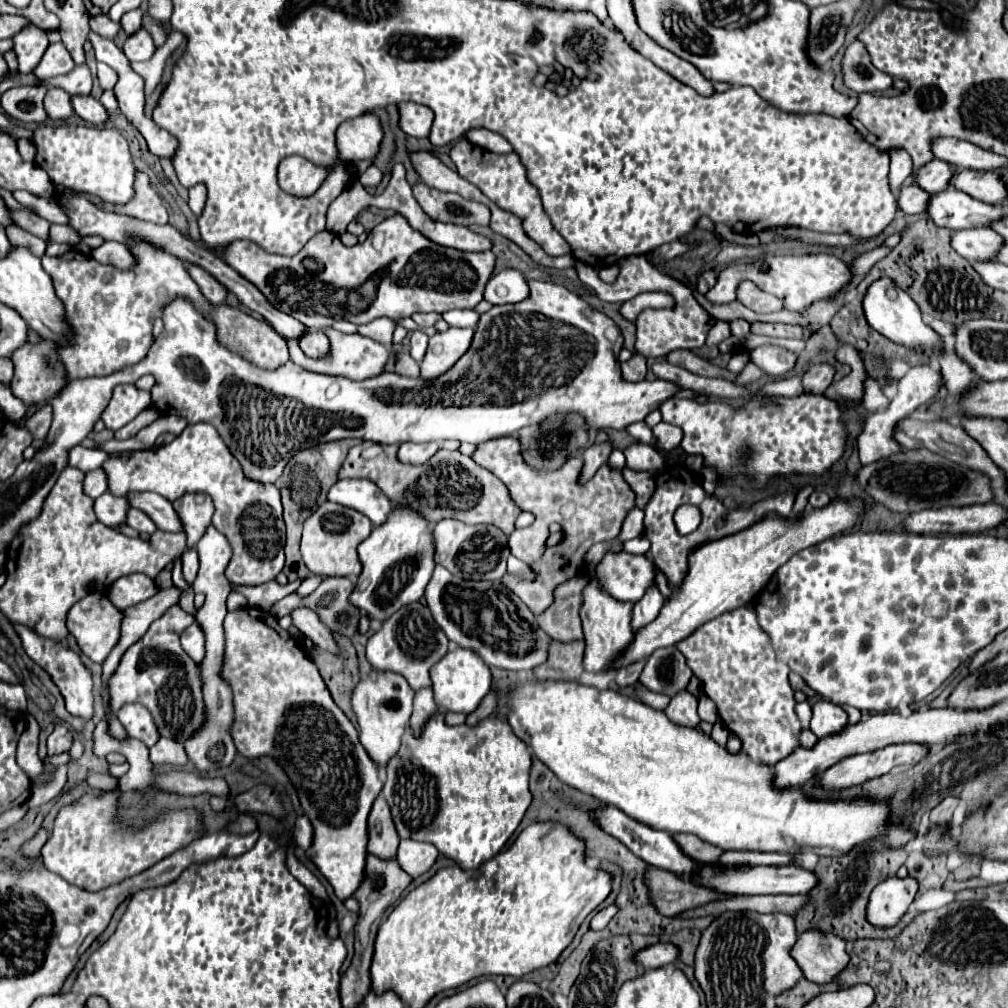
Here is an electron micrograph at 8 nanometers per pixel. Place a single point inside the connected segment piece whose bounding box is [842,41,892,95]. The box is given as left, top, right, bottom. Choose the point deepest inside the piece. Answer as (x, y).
(858, 74)

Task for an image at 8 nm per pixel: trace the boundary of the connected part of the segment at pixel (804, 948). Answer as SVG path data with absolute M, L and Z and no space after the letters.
M802 933L792 949L804 977L812 983L824 985L836 979L850 957L844 951L844 943L836 937L822 937L822 933Z

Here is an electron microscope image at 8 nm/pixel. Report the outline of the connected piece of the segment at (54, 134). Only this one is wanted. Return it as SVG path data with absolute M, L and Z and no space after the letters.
M42 125L34 129L32 143L36 147L34 163L48 173L54 185L78 193L90 193L112 205L126 205L132 201L138 169L132 161L128 141L120 131L94 125Z

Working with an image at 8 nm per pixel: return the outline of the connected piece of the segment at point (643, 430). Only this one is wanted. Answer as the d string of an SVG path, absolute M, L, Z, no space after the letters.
M634 423L634 425L630 425L626 431L628 431L634 439L638 439L638 441L648 443L648 445L654 445L654 435L652 435L650 427L638 427L638 425L640 425L640 423Z

